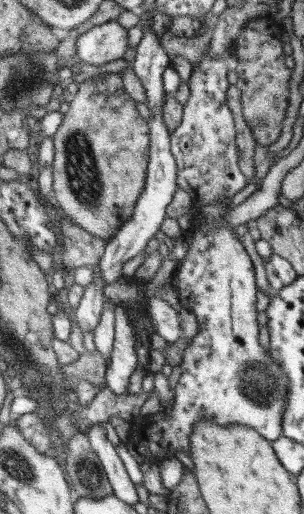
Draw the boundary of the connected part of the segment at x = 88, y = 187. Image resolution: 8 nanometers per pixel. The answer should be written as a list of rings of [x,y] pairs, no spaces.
[[[104,73],[101,81],[78,84],[69,98],[70,107],[54,136],[55,161],[52,164],[51,198],[75,223],[106,242],[132,218],[135,205],[147,186],[147,172],[151,160],[151,124],[140,117],[137,101],[125,91],[120,73]]]

